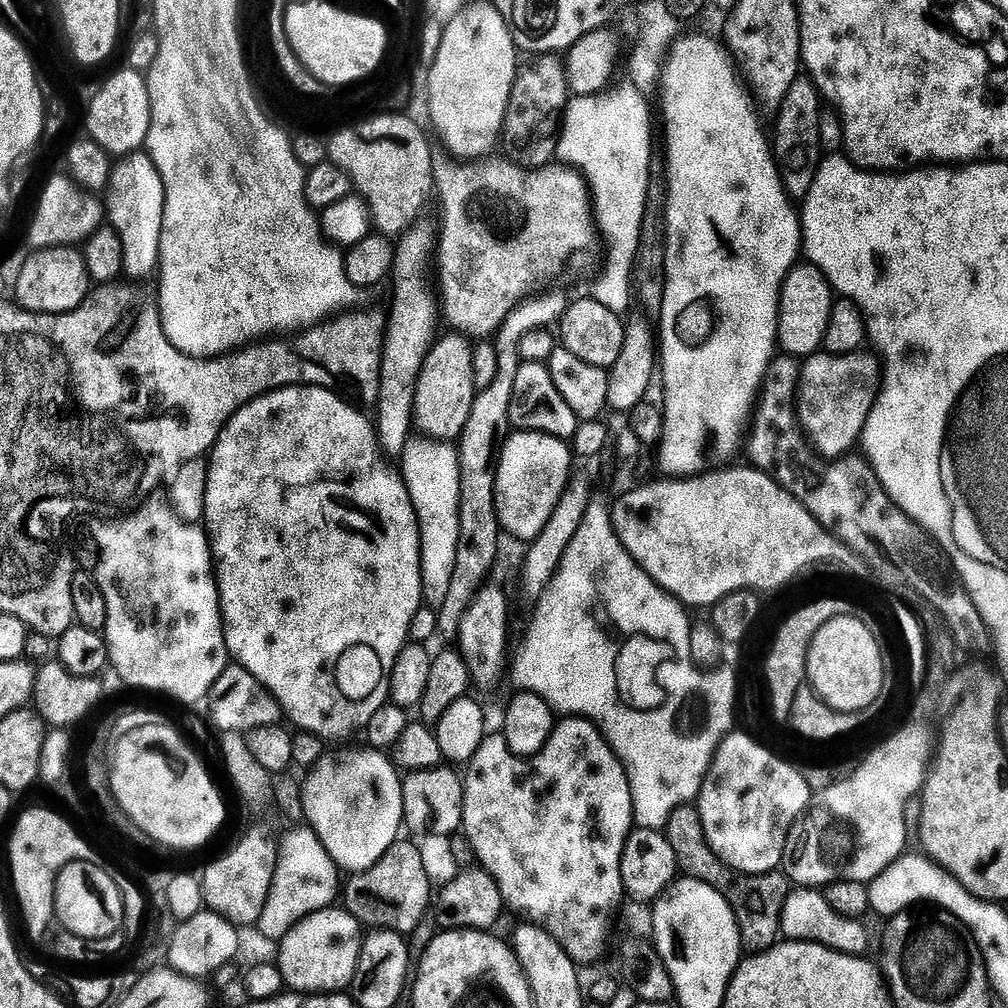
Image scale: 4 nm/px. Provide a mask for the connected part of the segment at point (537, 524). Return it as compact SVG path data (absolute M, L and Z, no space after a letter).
M541 432L511 433L501 445L495 476L495 510L501 529L525 542L537 539L551 518L574 472L569 443Z

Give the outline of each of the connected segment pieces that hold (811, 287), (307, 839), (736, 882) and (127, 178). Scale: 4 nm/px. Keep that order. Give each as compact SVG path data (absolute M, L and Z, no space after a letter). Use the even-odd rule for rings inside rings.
M807 262L797 263L788 271L780 291L780 321L776 327L779 347L793 358L817 355L824 342L833 303L834 293L822 270Z
M296 826L284 836L280 845L278 866L274 870L274 882L270 886L270 898L262 910L258 931L268 940L279 942L302 918L323 908L331 908L337 903L342 888L342 872L326 854L326 846L307 826ZM341 876L341 880L340 880Z
M695 803L678 806L678 810L670 814L662 831L674 850L677 869L689 880L706 882L706 886L714 886L714 890L718 890L718 894L722 894L722 898L730 902L730 910L734 910L734 918L740 931L740 942L745 953L765 952L781 943L782 906L786 906L786 898L794 888L792 881L783 871L750 874L739 872L737 868L731 868L726 862L722 862L722 858L714 854L706 838L702 814Z
M147 151L133 152L113 167L106 189L106 220L122 242L125 277L144 280L160 263L160 235L164 217L164 183Z

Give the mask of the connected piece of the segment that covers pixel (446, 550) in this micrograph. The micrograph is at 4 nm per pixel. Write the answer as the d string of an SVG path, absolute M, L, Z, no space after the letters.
M423 442L415 448L409 446L404 449L402 463L402 475L404 477L404 485L408 487L408 493L412 499L412 505L416 507L416 522L420 526L420 573L424 579L424 599L429 605L439 606L444 603L446 594L450 590L450 582L452 581L452 568L456 564L456 547L458 546L458 538L460 537L460 454L459 451L451 443L448 442Z

